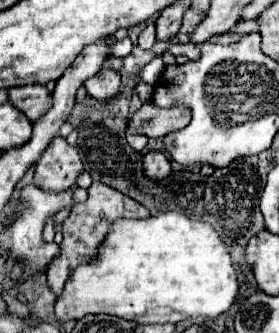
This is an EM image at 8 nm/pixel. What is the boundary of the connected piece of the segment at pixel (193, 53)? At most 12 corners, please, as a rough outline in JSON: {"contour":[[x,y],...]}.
{"contour":[[170,44],[166,50],[178,57],[186,56],[190,60],[200,57],[197,45]]}

